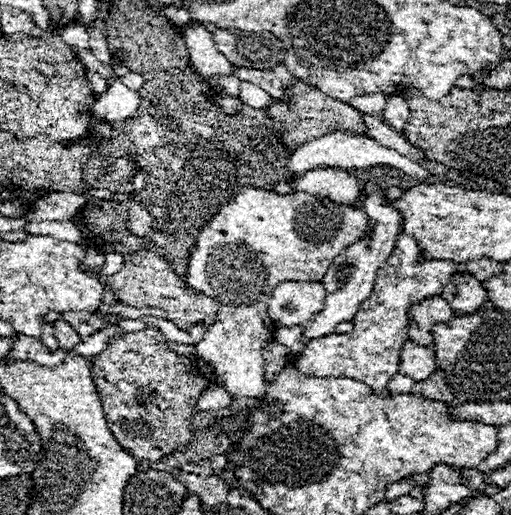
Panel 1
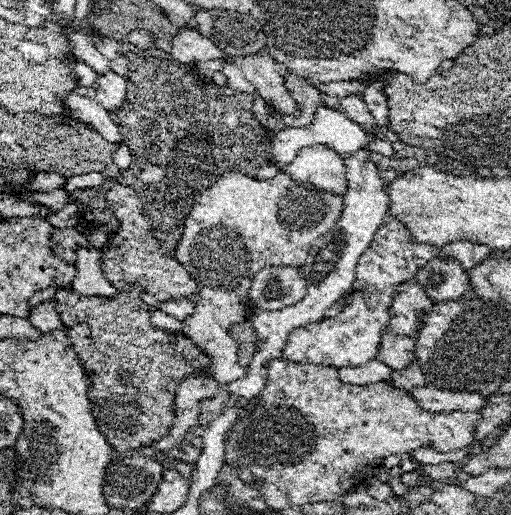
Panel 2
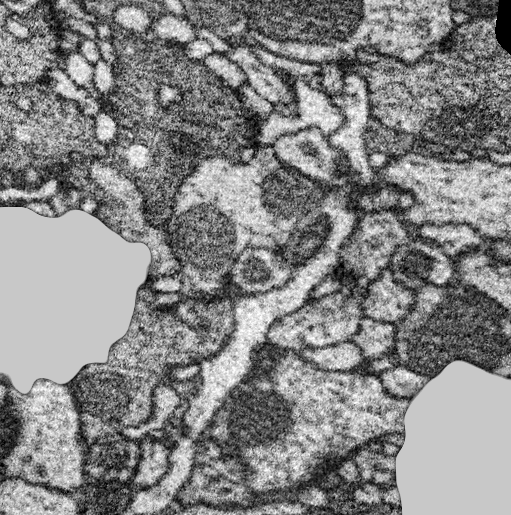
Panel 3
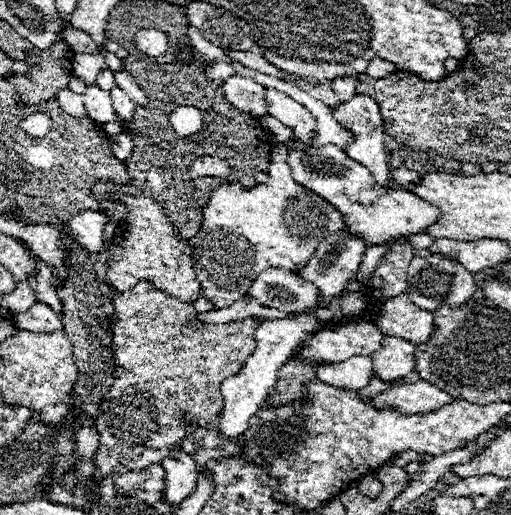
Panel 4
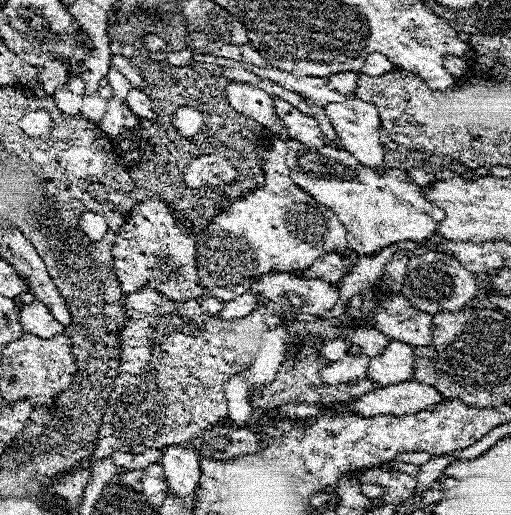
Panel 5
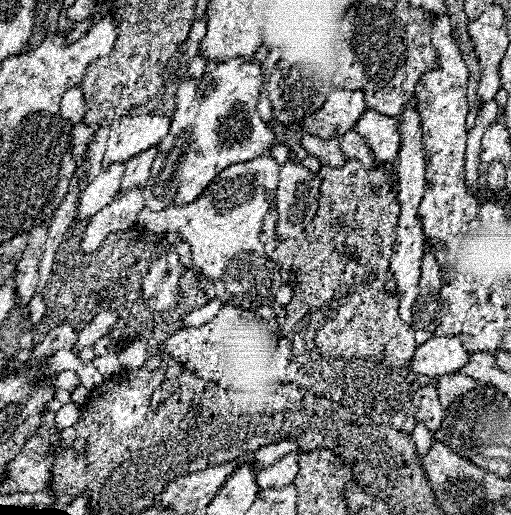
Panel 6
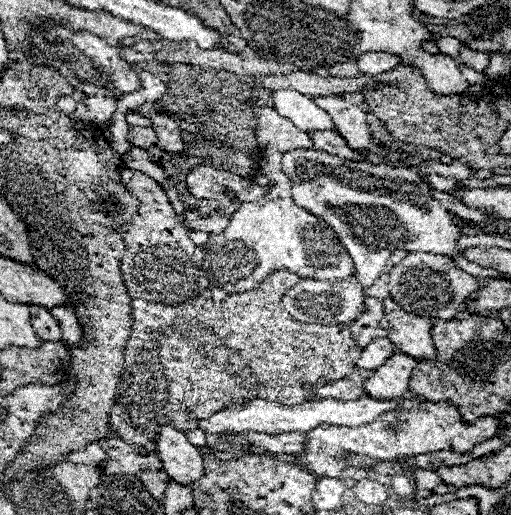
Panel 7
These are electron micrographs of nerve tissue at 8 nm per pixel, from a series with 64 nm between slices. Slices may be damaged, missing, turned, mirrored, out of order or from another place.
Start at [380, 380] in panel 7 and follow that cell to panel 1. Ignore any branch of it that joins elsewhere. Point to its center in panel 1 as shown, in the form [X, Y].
[417, 362]

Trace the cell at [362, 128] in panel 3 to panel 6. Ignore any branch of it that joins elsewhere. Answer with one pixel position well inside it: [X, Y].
[129, 135]

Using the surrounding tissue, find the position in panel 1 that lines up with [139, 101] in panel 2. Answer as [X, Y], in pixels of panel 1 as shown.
[155, 120]

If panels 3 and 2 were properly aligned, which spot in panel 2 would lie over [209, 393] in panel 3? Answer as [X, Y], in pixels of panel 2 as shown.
[231, 413]

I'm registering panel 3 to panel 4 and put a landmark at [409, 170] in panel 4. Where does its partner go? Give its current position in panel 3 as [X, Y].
[392, 154]

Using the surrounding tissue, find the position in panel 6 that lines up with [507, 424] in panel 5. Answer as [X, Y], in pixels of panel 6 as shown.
[449, 28]

